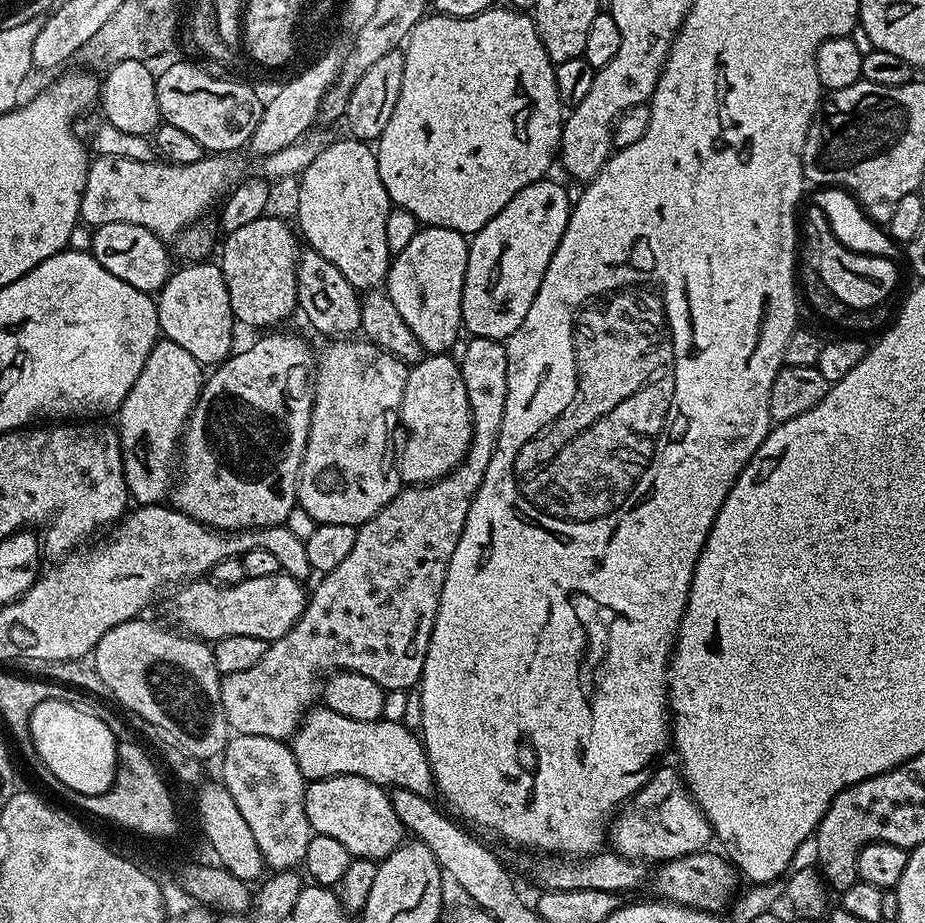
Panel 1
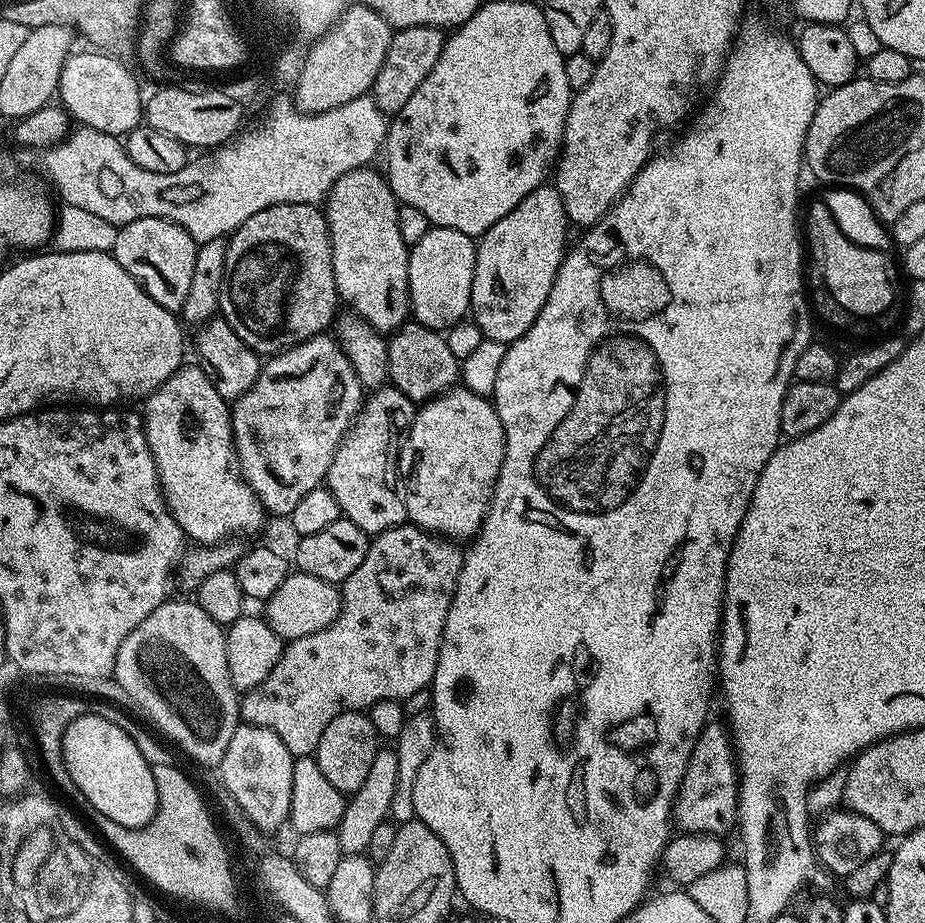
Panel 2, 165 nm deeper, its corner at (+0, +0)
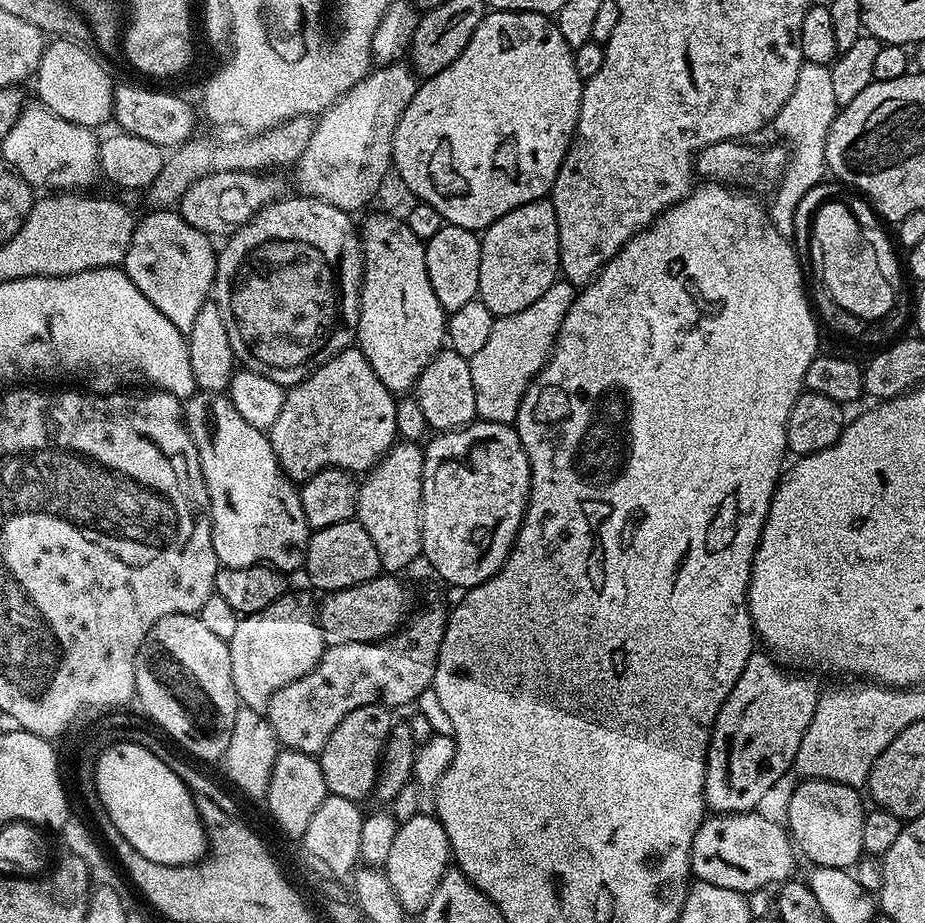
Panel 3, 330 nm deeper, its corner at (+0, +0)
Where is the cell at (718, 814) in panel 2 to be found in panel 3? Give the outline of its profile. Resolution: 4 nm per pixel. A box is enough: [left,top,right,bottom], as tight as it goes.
[704,651,822,813]

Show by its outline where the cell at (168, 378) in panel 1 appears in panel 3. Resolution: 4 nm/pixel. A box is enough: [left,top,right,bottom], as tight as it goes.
[182,391,310,574]

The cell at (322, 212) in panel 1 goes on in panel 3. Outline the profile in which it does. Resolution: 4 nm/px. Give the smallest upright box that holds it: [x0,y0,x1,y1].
[356,212,446,394]

